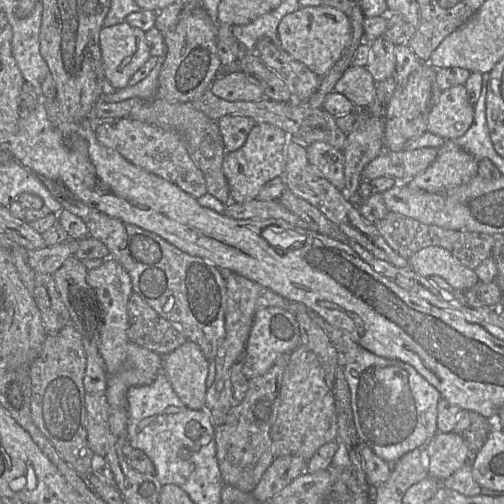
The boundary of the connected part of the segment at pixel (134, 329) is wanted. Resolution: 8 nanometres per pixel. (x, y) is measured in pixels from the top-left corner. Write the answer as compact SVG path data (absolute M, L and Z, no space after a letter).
M134 292L128 301L128 318L130 341L160 356L168 356L187 341L177 326L161 317Z

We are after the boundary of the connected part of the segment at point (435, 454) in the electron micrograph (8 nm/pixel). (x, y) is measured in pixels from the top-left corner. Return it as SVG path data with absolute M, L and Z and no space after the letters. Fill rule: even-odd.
M438 432L425 446L429 476L444 481L463 465L470 463L470 453L463 435Z

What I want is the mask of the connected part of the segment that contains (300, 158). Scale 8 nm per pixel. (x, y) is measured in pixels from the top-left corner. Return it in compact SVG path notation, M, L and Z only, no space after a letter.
M290 138L286 145L287 165L284 173L287 188L297 197L304 199L319 209L330 221L337 225L348 240L353 240L372 253L376 258L384 260L396 267L408 267L409 260L400 256L381 235L376 224L367 222L359 208L351 202L343 191L338 190L310 164L307 147L301 142Z

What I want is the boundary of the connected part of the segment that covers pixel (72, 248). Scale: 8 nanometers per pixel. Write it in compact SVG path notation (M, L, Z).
M69 238L60 244L29 252L28 265L36 273L53 275L69 257L74 256L78 245L79 240Z

